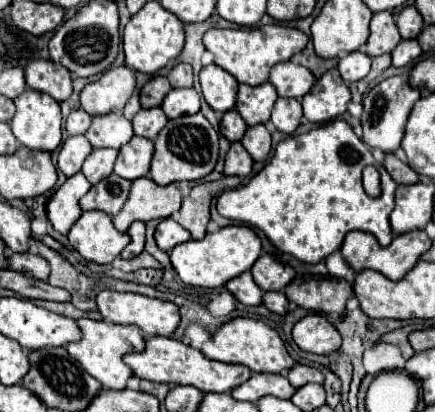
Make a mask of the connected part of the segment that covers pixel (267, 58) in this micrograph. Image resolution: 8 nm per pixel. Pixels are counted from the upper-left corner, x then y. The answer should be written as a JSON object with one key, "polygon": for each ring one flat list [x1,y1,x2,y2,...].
{"polygon":[[268,24,256,28,236,28,236,30,218,30,212,28,204,34,204,46,214,54,214,64,230,72,238,82,258,86,268,80,270,68,280,62,288,62,296,52,302,52,308,42,308,36,296,28]]}

